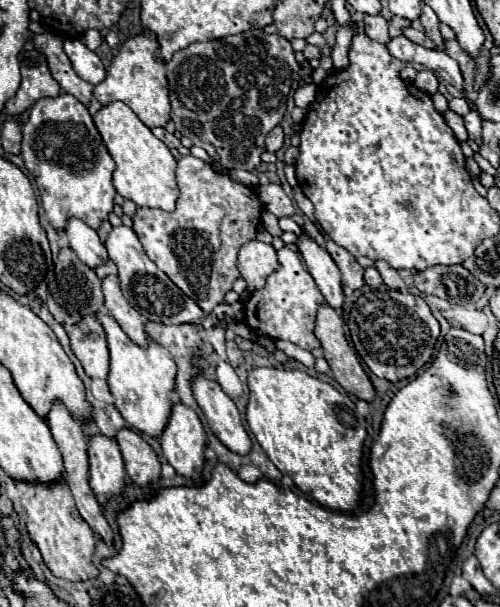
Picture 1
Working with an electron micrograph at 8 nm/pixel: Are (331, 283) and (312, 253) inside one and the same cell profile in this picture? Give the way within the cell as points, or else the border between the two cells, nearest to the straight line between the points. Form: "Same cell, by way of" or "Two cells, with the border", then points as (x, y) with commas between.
Same cell, by way of (321, 268)

